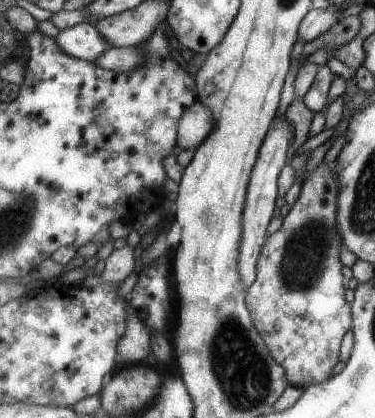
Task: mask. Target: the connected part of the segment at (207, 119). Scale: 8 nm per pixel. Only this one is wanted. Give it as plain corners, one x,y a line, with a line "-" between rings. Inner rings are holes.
201,102
193,104
180,119
180,139
177,145
180,150
195,151
212,130
214,117
212,111

